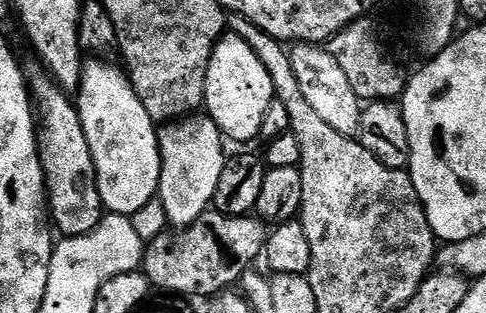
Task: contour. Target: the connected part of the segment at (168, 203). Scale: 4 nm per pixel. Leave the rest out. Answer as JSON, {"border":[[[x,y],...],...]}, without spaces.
{"border":[[[190,116],[174,123],[164,125],[158,131],[158,142],[161,154],[161,176],[158,199],[164,206],[166,221],[175,228],[193,225],[195,220],[205,213],[213,201],[220,173],[225,167],[227,152],[223,150],[225,140],[221,130],[208,116]]]}

